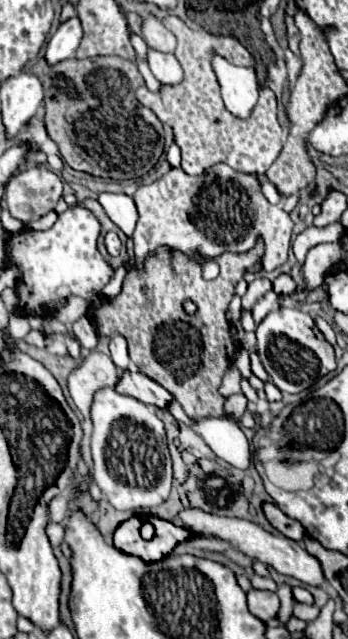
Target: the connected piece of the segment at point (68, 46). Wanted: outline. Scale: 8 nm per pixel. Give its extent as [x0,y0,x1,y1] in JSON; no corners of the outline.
[45,17,81,65]

